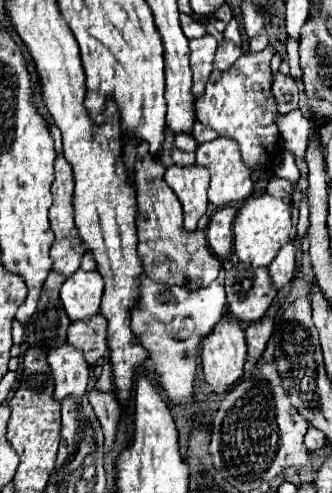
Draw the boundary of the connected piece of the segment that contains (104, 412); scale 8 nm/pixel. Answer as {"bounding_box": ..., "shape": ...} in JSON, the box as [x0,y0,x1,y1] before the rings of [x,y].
{"bounding_box":[87,390,120,450],"shape":[[[98,390],[87,392],[90,396],[90,404],[94,406],[94,412],[104,428],[104,436],[106,436],[106,450],[112,450],[112,444],[116,440],[116,430],[118,430],[118,422],[120,422],[120,404],[114,400],[112,394],[104,394]]]}

